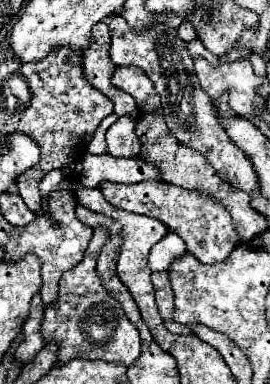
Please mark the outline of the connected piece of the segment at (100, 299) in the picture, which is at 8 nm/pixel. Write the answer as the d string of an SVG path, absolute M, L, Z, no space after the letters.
M93 227L93 239L85 251L83 261L61 275L57 305L47 307L45 311L41 329L47 341L59 343L61 363L79 357L79 359L121 361L129 367L141 353L141 339L137 329L127 319L123 307L119 307L119 303L107 293L95 271L97 257L107 241L109 241L109 231L103 227Z

